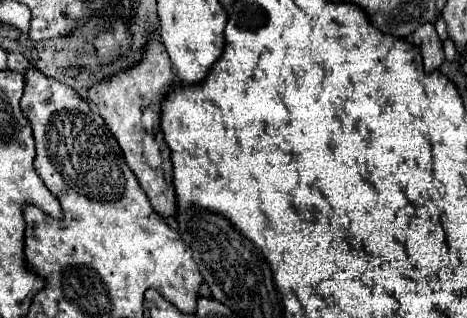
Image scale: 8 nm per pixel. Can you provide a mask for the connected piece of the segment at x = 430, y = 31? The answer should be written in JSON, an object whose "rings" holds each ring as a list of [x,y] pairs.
{"rings":[[[422,25],[420,29],[416,29],[416,33],[412,33],[412,43],[420,49],[422,59],[424,59],[424,71],[432,73],[436,71],[442,61],[444,61],[444,51],[442,51],[442,41],[436,35],[434,25]]]}

